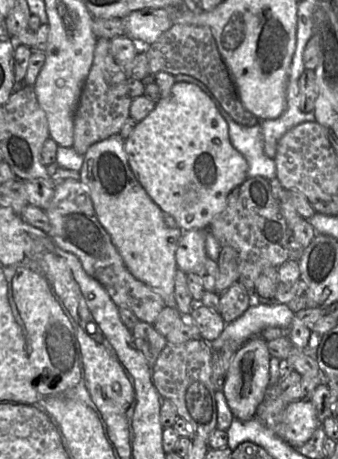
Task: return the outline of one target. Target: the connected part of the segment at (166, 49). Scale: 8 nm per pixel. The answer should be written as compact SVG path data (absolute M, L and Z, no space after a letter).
M187 23L173 24L155 42L145 47L149 74L166 72L171 75L192 76L201 81L210 90L236 123L245 127L252 127L260 122L243 106L228 68L219 53L212 30L209 27Z

